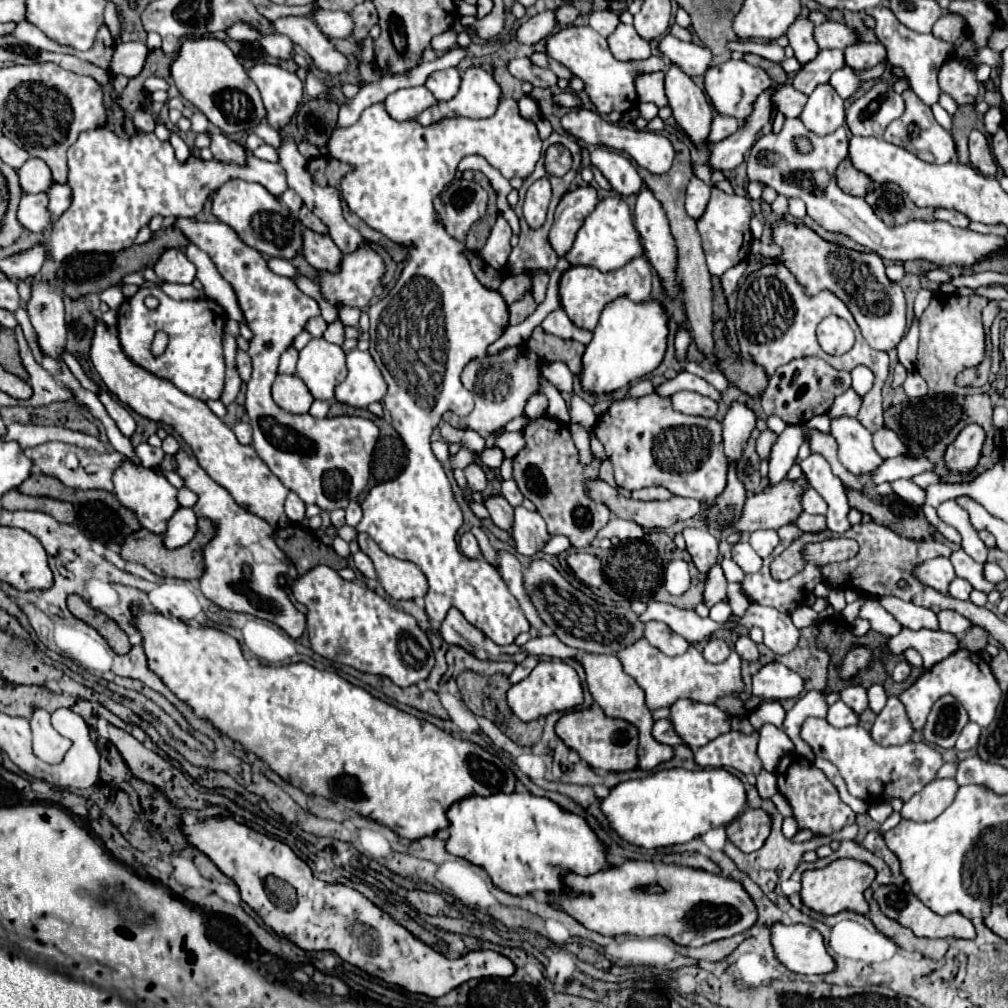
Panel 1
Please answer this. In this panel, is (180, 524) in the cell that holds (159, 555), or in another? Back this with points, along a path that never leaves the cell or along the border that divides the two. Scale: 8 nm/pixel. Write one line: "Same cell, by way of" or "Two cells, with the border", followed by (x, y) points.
Two cells, with the border (164, 535), (164, 543), (167, 548), (181, 548), (181, 546), (189, 544), (196, 536), (198, 532), (198, 519)

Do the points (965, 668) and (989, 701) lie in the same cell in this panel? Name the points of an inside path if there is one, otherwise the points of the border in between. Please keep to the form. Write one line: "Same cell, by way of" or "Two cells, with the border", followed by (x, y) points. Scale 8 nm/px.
Same cell, by way of (965, 683), (983, 691)

